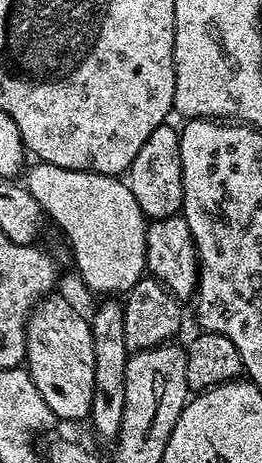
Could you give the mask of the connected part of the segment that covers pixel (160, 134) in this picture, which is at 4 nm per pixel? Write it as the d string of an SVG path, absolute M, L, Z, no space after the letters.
M171 124L153 128L149 140L141 144L141 152L133 156L133 164L127 170L125 181L137 199L137 204L141 204L141 212L149 220L176 217L183 208L179 130L171 127Z

